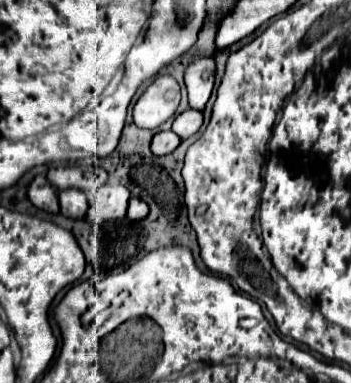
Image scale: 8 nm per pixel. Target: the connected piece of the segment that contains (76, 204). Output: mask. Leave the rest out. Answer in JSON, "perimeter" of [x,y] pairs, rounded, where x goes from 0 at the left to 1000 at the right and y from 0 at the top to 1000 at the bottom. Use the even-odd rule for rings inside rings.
{"perimeter":[[[177,496],[165,501],[171,522],[171,559],[188,569],[239,569],[251,554],[251,517],[228,496]]]}

